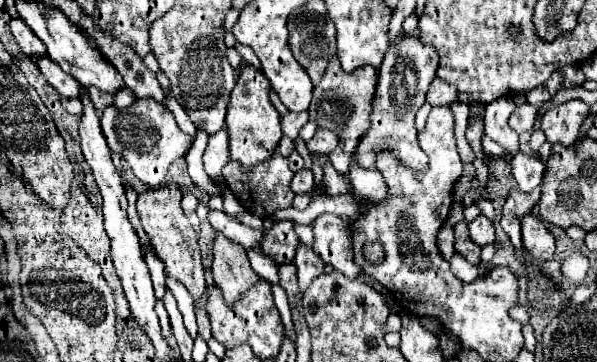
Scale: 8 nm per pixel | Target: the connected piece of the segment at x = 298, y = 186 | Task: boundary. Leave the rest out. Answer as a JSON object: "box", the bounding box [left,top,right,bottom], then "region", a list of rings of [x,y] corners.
{"box":[292,168,314,194],"region":[[[302,168],[298,172],[294,172],[294,178],[292,178],[292,190],[298,194],[298,192],[310,192],[314,188],[314,174],[312,170],[308,168]]]}

